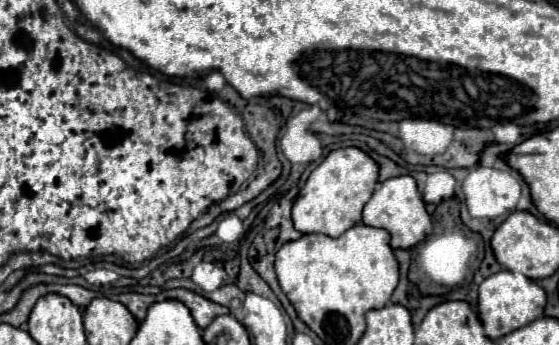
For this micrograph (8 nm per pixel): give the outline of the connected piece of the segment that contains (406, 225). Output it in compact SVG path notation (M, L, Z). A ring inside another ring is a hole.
M397 176L397 178L389 178L381 182L379 188L373 192L371 200L365 204L363 224L385 228L391 234L391 248L395 250L413 248L417 242L425 240L433 230L431 216L425 210L425 202L419 194L419 188L413 176Z

